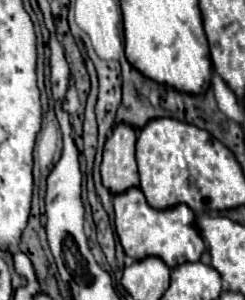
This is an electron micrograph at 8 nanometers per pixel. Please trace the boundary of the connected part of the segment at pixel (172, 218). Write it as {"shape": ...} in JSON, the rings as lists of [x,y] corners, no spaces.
{"shape":[[[128,188],[126,192],[114,194],[114,212],[116,212],[116,234],[120,238],[120,244],[124,252],[134,258],[146,258],[146,256],[158,256],[162,258],[170,268],[184,264],[184,262],[196,262],[200,260],[200,254],[204,252],[204,242],[196,230],[194,224],[194,212],[186,204],[176,204],[172,208],[152,208],[140,188]]]}

